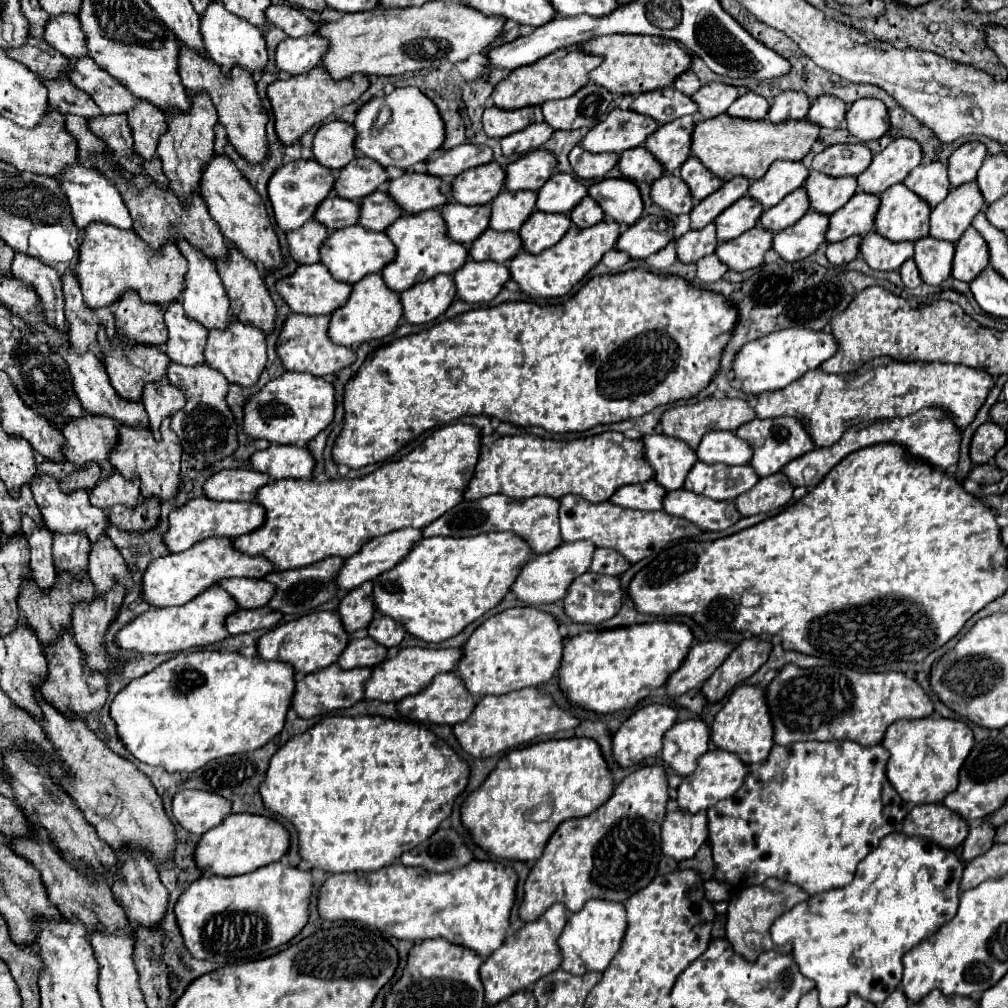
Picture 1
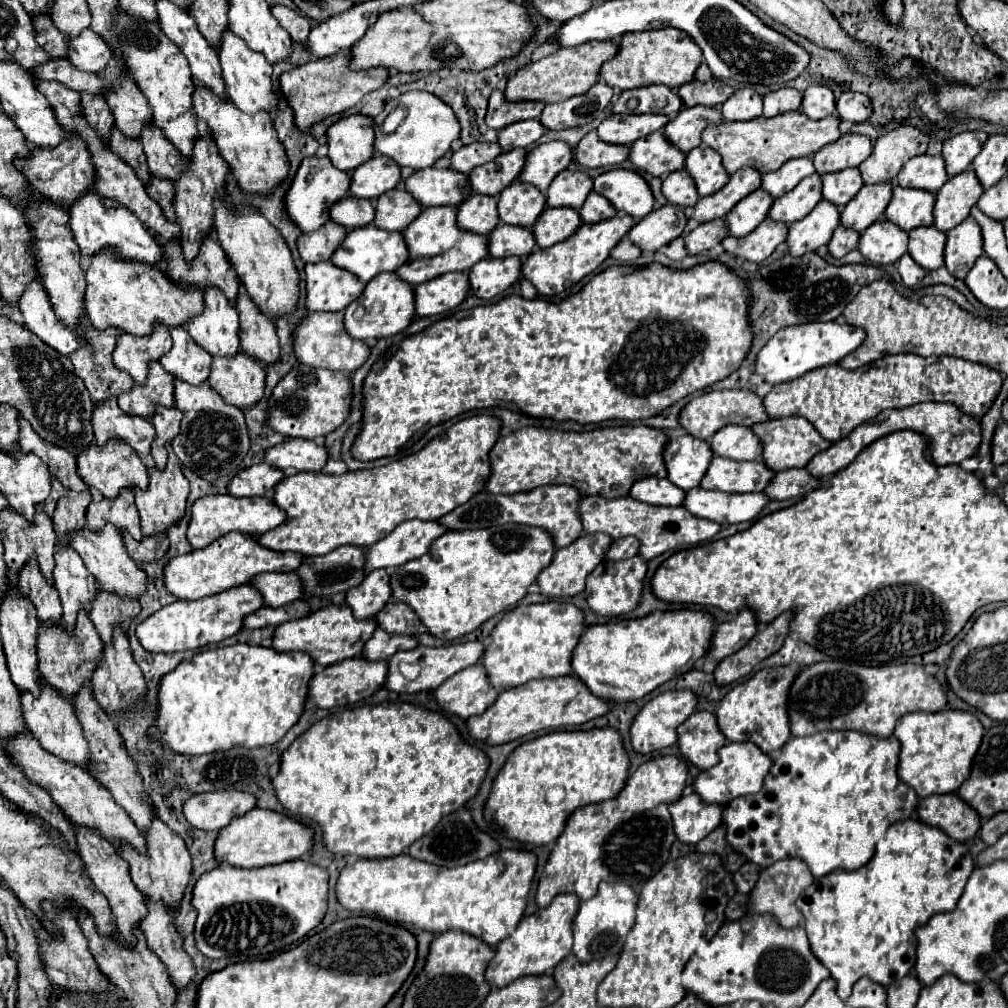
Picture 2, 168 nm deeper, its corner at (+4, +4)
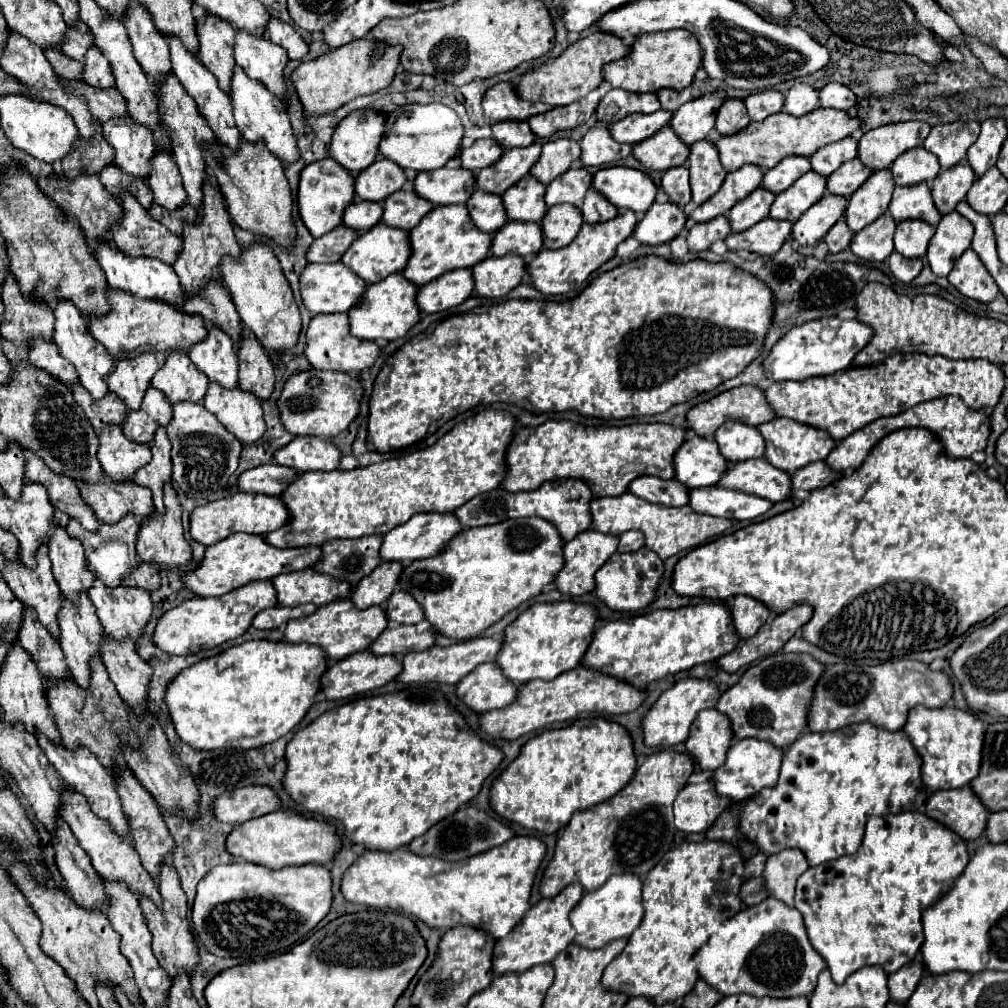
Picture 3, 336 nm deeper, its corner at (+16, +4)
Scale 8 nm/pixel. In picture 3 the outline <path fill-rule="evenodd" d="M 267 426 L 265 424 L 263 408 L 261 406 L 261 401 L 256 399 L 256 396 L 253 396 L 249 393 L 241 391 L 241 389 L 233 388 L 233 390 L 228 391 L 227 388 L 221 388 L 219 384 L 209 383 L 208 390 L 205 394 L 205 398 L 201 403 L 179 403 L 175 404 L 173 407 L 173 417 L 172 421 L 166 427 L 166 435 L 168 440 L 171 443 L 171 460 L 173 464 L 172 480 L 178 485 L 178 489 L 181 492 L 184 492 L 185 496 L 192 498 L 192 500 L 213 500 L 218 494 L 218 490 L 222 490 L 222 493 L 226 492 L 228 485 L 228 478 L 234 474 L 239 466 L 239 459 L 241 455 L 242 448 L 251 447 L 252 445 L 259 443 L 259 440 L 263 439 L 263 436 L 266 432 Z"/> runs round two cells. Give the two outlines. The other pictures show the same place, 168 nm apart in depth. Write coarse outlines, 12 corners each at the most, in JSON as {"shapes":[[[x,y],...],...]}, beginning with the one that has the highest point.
{"shapes":[[[209,383],[201,404],[245,447],[263,439],[261,401]],[[201,403],[173,407],[172,480],[226,492],[244,447]]]}

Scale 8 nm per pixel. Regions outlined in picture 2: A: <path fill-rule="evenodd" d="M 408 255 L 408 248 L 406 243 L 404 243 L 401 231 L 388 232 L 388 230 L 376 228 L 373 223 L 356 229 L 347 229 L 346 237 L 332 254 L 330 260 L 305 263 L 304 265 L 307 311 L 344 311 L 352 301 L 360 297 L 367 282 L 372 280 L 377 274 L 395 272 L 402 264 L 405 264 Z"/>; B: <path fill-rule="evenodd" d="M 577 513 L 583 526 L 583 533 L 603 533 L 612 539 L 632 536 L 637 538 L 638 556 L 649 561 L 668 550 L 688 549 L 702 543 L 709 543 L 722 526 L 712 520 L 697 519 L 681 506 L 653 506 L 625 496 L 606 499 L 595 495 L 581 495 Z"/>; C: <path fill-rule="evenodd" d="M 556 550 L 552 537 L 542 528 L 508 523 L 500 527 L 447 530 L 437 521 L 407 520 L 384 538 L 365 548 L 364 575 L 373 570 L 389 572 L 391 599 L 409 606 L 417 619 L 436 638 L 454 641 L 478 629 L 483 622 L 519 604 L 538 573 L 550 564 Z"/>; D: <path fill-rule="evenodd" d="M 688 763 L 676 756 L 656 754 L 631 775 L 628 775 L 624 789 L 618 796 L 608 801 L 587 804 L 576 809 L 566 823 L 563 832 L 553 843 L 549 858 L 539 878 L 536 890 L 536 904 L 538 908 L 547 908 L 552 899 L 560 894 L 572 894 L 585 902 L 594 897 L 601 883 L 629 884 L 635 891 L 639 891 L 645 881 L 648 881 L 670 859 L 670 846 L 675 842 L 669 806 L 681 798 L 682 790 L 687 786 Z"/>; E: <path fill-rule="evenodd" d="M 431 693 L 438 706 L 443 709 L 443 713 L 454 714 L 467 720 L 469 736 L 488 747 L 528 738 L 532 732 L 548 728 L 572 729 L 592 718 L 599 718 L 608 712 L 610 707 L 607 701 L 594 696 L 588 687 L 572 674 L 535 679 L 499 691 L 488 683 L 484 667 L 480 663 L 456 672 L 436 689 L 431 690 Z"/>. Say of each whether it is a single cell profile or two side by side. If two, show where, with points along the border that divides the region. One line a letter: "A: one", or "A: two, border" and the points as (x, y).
A: two, border (329, 260), (353, 273), (364, 285)
B: one
C: two, border (447, 531), (438, 535), (430, 543), (425, 553), (389, 570)
D: one
E: two, border (499, 691), (495, 699), (483, 712), (471, 715), (466, 719)

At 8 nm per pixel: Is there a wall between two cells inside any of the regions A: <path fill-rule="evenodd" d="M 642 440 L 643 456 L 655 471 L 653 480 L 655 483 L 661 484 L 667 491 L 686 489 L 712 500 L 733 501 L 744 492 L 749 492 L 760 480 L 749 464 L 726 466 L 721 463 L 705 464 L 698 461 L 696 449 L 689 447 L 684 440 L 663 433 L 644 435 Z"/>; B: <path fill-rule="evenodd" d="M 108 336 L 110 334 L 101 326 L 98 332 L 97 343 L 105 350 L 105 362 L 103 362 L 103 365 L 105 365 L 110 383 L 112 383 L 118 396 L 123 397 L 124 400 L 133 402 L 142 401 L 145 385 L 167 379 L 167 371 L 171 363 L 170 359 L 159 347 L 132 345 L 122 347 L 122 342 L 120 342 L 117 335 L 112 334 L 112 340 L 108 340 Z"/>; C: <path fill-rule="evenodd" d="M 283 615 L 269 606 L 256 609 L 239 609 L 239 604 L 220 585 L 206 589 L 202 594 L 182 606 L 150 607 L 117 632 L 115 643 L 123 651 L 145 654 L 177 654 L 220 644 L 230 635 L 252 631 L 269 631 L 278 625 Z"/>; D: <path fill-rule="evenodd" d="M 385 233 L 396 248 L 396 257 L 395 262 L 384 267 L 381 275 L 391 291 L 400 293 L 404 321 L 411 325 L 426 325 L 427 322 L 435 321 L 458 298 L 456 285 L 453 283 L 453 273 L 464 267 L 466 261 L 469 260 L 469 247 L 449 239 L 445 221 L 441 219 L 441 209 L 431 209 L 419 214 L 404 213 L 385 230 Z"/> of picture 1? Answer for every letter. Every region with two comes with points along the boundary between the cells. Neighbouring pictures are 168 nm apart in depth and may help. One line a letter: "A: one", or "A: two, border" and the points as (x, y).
A: two, border (699, 461), (689, 470), (685, 477), (683, 488)
B: one
C: two, border (239, 609), (233, 611), (225, 620), (224, 627), (231, 634)
D: two, border (452, 275), (450, 273), (437, 273), (424, 281), (414, 283), (400, 293)

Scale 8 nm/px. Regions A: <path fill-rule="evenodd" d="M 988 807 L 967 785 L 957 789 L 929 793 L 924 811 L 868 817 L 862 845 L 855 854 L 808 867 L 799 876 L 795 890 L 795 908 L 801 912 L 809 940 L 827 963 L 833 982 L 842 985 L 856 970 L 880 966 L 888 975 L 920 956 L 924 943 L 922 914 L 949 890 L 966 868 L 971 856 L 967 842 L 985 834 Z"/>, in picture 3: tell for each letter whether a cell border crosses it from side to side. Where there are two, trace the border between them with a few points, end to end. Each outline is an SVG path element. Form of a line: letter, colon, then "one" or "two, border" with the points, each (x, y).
A: two, border (923, 811), (954, 830), (965, 841)

